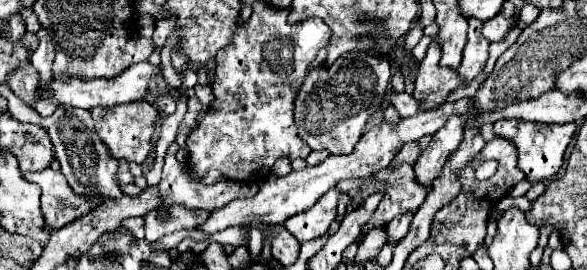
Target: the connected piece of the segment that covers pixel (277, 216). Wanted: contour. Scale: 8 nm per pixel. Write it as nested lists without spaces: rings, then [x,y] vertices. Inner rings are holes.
[[[443,104],[437,110],[429,110],[429,112],[417,112],[415,116],[409,118],[401,118],[399,124],[391,126],[391,124],[383,124],[383,126],[375,126],[371,130],[367,130],[361,140],[355,144],[355,150],[347,156],[329,156],[325,162],[321,162],[319,166],[313,168],[305,168],[301,172],[291,172],[289,176],[283,178],[275,178],[273,174],[261,184],[259,192],[251,198],[239,198],[239,202],[227,202],[227,206],[221,206],[219,210],[211,210],[209,218],[197,226],[197,230],[205,232],[205,234],[217,234],[229,226],[257,226],[261,222],[273,222],[273,224],[283,224],[287,218],[291,218],[293,214],[299,214],[307,208],[311,208],[327,190],[335,188],[335,184],[339,180],[345,178],[365,178],[371,176],[377,170],[383,170],[391,164],[391,160],[395,158],[395,154],[399,152],[399,148],[407,142],[419,140],[425,134],[435,134],[435,130],[443,128],[443,122],[447,122],[447,104]]]

